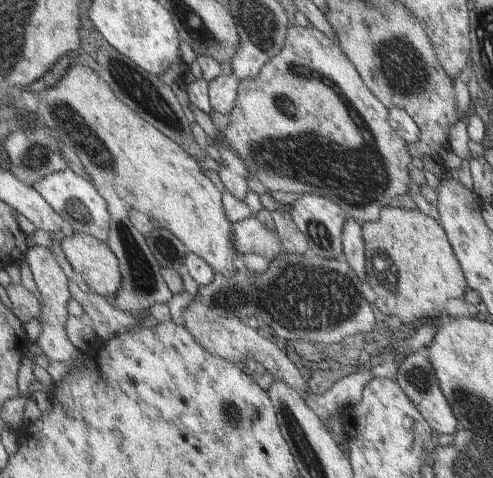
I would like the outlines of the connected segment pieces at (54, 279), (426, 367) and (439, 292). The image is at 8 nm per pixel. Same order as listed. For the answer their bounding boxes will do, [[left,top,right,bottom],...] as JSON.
[[23,246,84,363],[394,347,458,434],[361,204,464,324]]

